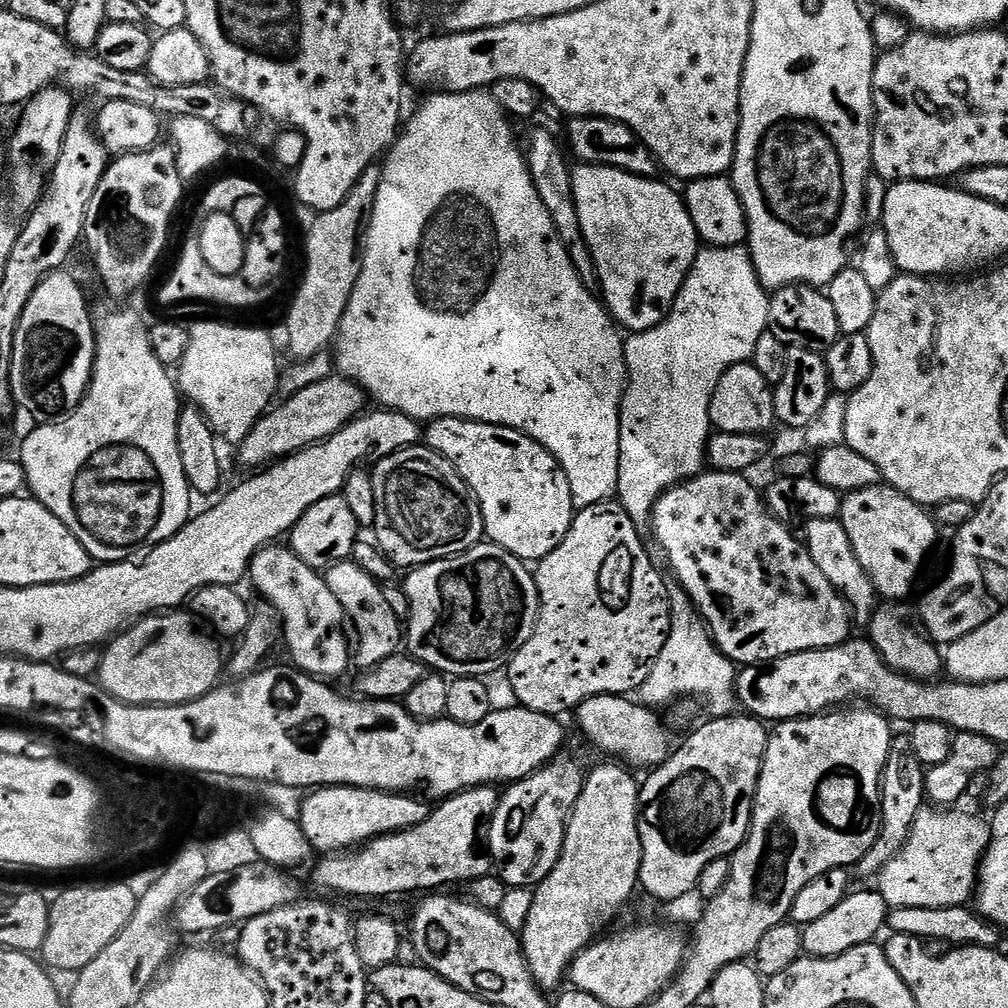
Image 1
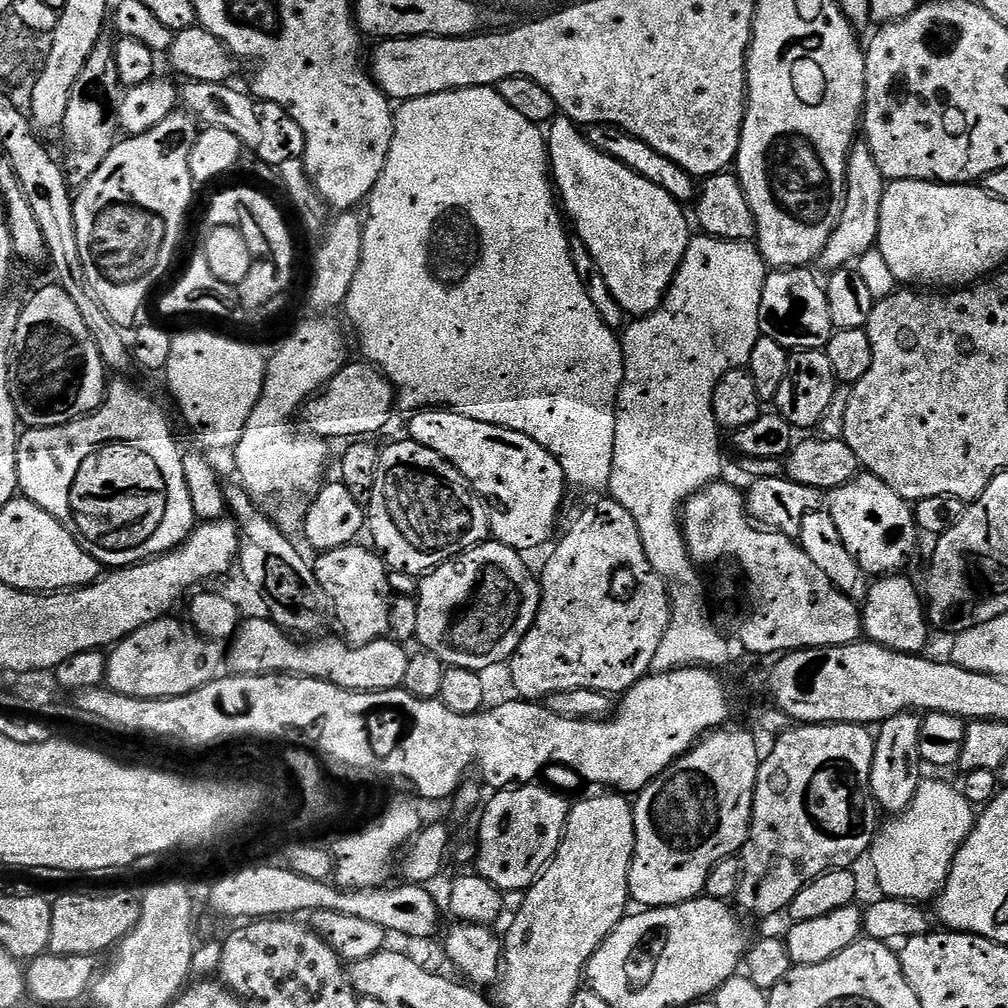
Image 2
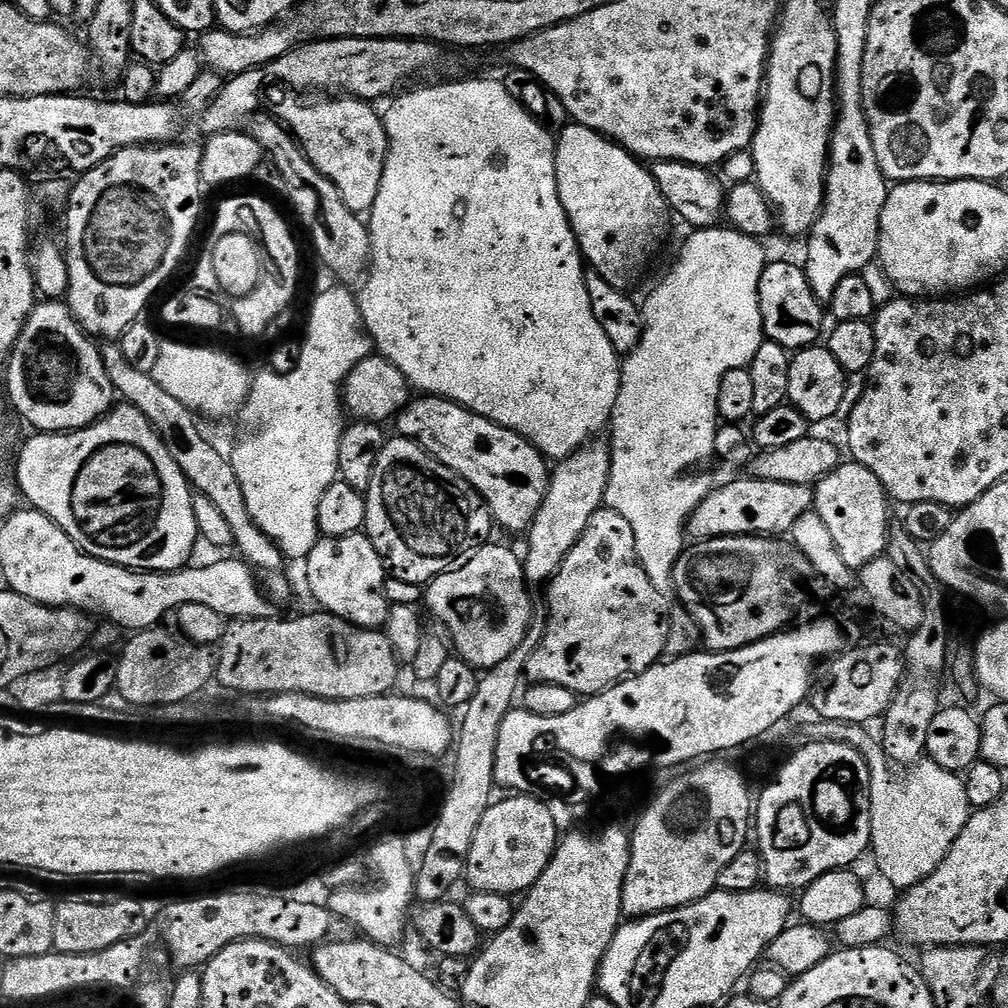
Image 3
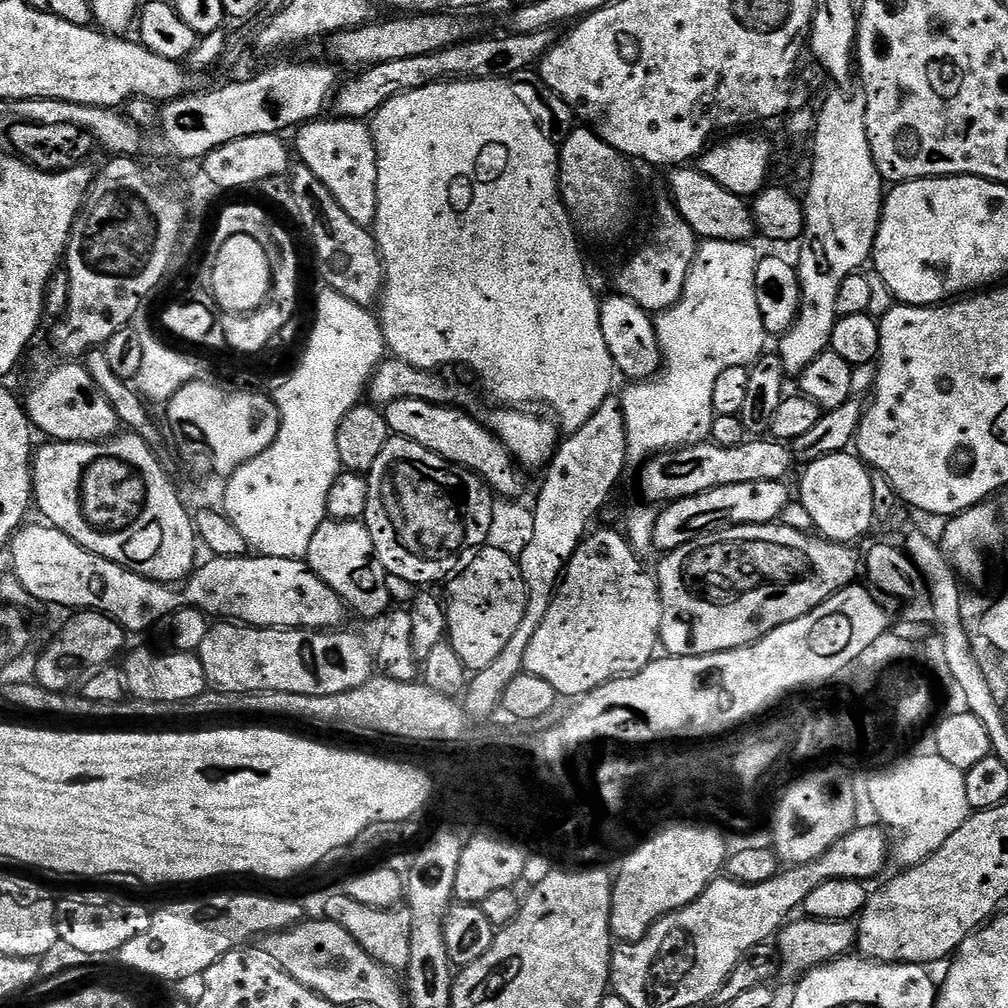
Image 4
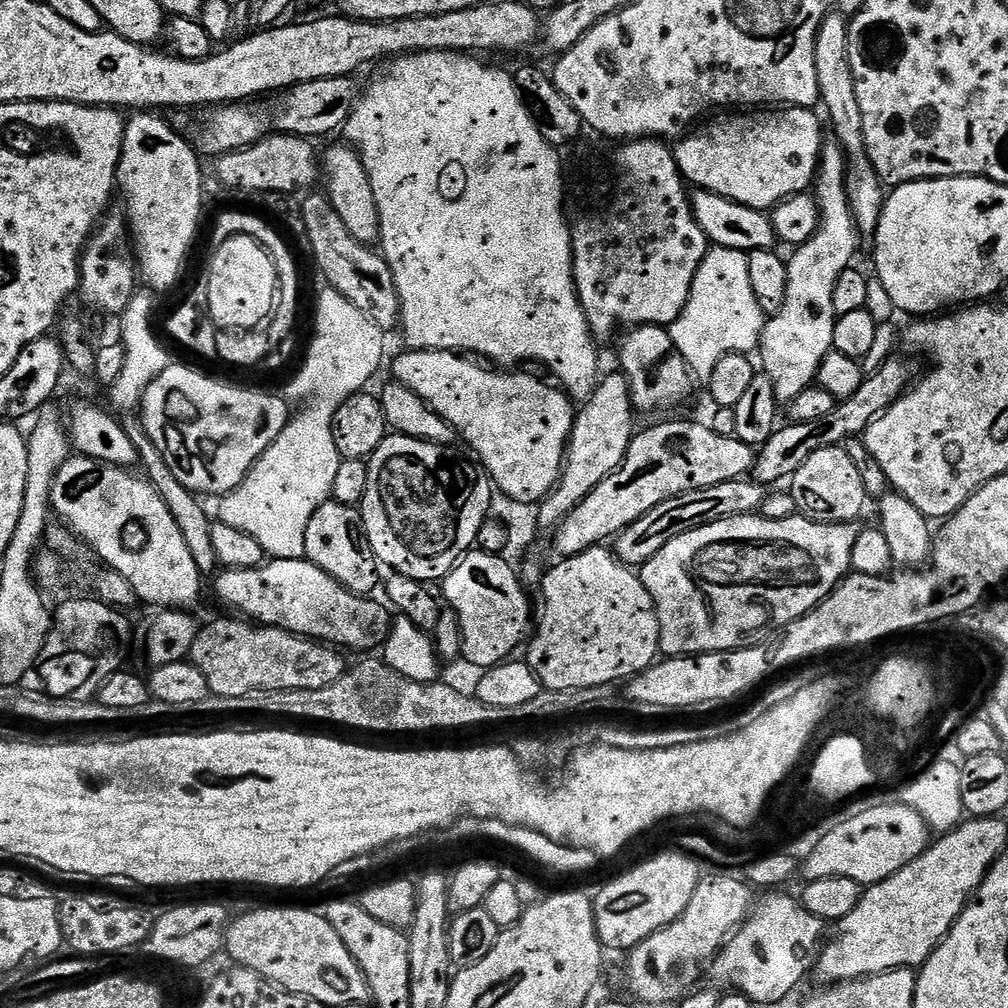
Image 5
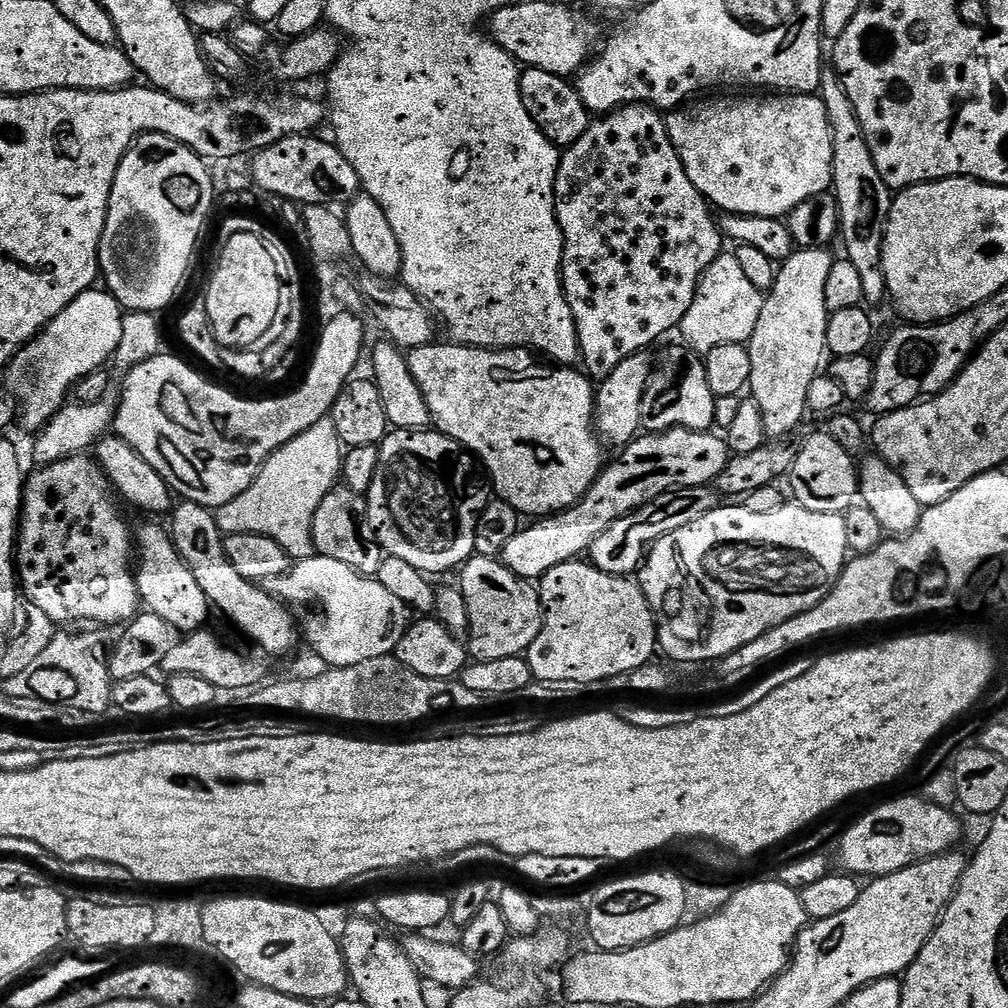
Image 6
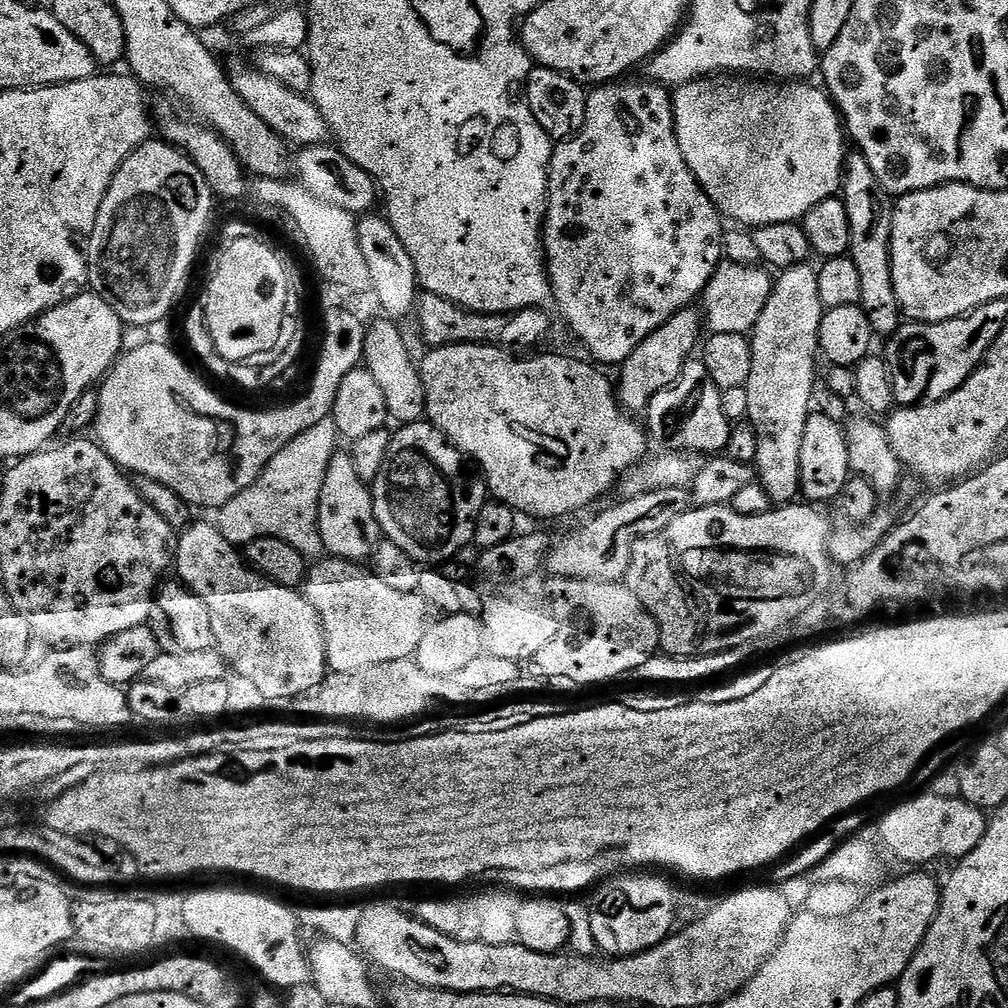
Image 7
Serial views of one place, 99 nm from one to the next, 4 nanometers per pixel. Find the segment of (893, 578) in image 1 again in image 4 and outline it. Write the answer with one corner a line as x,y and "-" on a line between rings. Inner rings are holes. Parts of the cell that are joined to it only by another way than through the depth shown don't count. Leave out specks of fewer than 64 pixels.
851,451
823,456
811,461
800,476
798,502
806,506
810,518
814,518
814,529
823,539
834,544
855,545
876,520
873,503
871,471
859,455

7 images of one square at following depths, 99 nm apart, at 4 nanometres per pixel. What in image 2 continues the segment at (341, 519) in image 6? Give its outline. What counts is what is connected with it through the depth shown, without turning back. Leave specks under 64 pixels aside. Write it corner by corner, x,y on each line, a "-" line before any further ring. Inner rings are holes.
353,542
329,552
321,552
314,560
318,586
322,586
325,601
334,609
334,620
336,616
340,623
339,631
343,639
356,648
389,635
388,623
394,599
394,591
388,585
389,569
383,559
371,547
368,548
363,548
360,542

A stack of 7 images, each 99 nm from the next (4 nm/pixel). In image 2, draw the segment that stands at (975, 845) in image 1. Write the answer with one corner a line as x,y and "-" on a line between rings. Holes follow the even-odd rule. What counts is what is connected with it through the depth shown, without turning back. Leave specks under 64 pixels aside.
925,779
917,787
913,801
900,815
893,815
889,824
879,829
876,839
872,842
870,851
873,854
875,869
878,870
878,880
885,896
892,896
895,900
911,900
913,902
931,901
939,896
952,869
954,858
958,850
972,833
972,826
976,823
977,813
974,806
964,797
959,787
951,788
940,780

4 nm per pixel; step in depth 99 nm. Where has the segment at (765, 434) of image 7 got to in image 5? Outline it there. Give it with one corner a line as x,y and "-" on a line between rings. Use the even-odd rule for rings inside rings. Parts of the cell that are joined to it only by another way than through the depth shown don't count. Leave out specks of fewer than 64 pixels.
835,142
820,149
820,166
814,181
814,195
820,204
820,229
805,244
799,245
787,261
786,302
775,316
767,317
758,349
762,372
770,378
774,394
786,406
802,390
813,387
822,358
833,351
834,326
838,319
834,310
834,286
846,269
853,267
856,247
862,243
848,205
844,181
848,174
848,158

